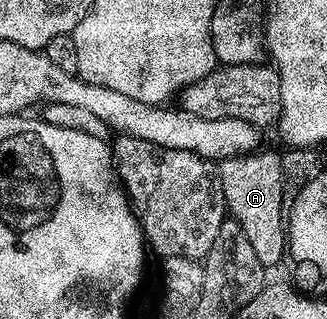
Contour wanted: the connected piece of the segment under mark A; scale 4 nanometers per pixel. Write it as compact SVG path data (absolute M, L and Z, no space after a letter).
M119 135L112 144L117 179L130 197L130 206L138 217L149 247L153 251L155 248L159 257L179 256L205 261L208 250L212 250L212 242L216 242L216 234L220 234L222 221L229 216L242 227L260 262L271 266L284 260L288 252L284 223L284 177L282 156L274 152L261 152L217 161L222 200L230 211L226 212L218 197L214 176L210 173L211 165L195 153L168 150L152 142L144 142L144 138L123 135Z

